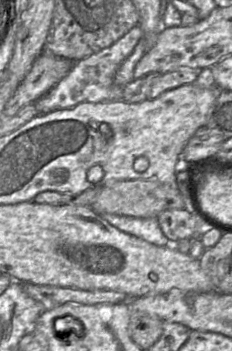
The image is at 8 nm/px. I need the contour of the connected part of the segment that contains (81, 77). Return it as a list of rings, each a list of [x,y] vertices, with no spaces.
[[[137,25],[111,46],[76,61],[69,73],[59,83],[34,102],[38,114],[72,108],[84,102],[98,103],[122,100],[124,87],[117,86],[114,83],[114,78],[121,64],[131,55],[142,37],[143,31]]]

